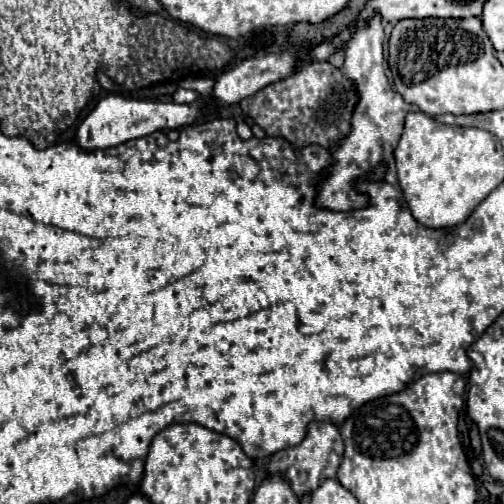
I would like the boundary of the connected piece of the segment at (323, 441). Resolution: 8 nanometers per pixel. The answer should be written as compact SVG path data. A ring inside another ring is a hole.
M314 421L308 425L308 431L306 431L306 437L302 443L282 449L272 455L270 473L278 473L278 471L284 473L288 477L288 481L292 483L292 489L296 491L296 495L304 497L304 493L314 491L324 479L336 477L342 455L344 455L344 443L342 443L338 427L332 423L316 423Z

